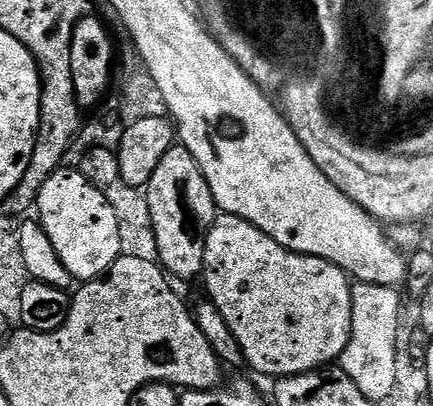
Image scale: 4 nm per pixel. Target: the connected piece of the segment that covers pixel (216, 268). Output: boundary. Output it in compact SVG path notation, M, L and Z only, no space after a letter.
M219 214L206 234L204 265L201 278L206 279L209 302L220 309L220 317L228 321L232 337L240 341L243 360L262 375L285 377L303 375L325 368L341 360L352 333L352 280L345 271L320 257L298 255L284 249L256 225L235 215Z

